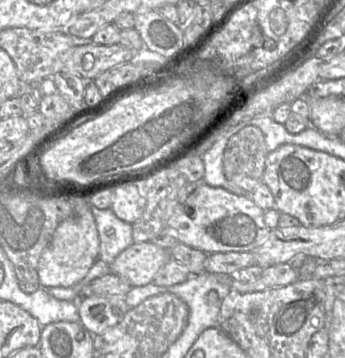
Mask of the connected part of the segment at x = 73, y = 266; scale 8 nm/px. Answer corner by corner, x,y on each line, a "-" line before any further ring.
89,208
80,216
71,216
56,228
38,262
41,287
71,287
79,283
98,259
100,240
94,216

